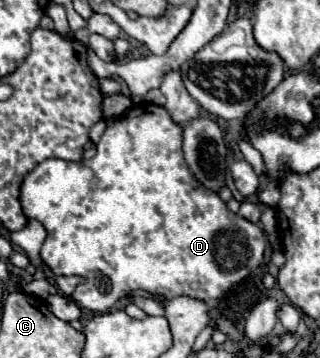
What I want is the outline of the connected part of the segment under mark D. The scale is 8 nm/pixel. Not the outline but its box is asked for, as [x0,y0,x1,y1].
[21,103,257,313]

